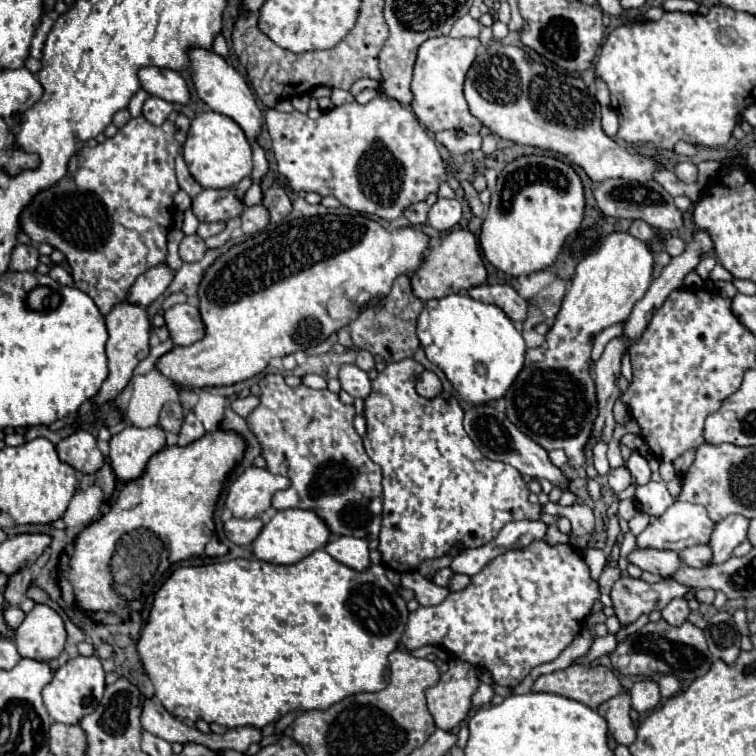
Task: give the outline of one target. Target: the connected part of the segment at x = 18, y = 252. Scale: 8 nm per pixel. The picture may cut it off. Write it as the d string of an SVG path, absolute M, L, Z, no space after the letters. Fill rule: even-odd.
M16 245L12 251L10 269L14 271L34 271L38 265L38 247L36 245Z

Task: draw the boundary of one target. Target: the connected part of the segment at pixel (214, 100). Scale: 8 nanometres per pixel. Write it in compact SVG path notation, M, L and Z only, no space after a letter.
M192 47L188 51L188 57L190 57L190 75L192 75L194 87L198 91L198 97L206 105L210 105L216 113L222 113L222 115L228 115L230 119L234 119L244 129L248 139L258 137L262 113L260 113L260 109L252 97L248 83L244 81L244 77L232 65L228 65L224 57L220 57L218 53L214 53L210 49Z

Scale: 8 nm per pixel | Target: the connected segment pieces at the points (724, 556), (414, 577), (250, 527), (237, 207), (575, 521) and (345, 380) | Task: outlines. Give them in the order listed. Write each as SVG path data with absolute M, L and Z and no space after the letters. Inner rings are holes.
M728 515L720 523L716 523L714 533L710 537L710 549L712 549L712 565L720 565L732 557L732 551L736 545L746 541L748 531L748 519L742 515Z
M410 571L410 573L402 573L402 587L412 589L414 591L414 599L420 605L438 605L446 599L446 595L450 593L446 587L438 587L432 581L428 581L426 577L422 577L418 571Z
M232 517L224 523L224 531L228 539L236 545L250 545L258 533L262 531L262 521L260 519L238 519Z
M204 189L192 199L192 213L198 221L206 223L240 217L244 209L244 199L240 199L232 189Z
M546 503L540 507L542 513L550 513L550 515L564 515L570 519L572 523L572 533L570 533L570 543L578 549L584 551L588 547L588 541L594 535L594 513L588 505L570 505L570 507L562 507L558 503Z
M342 365L338 379L342 383L342 389L352 397L366 399L372 391L372 381L370 381L368 373L358 369L356 365Z

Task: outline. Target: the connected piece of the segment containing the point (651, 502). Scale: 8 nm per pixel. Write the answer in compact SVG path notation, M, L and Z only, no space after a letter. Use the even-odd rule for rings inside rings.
M650 481L642 487L636 487L634 499L640 511L650 517L660 517L674 503L674 497L668 493L666 483L662 481Z

